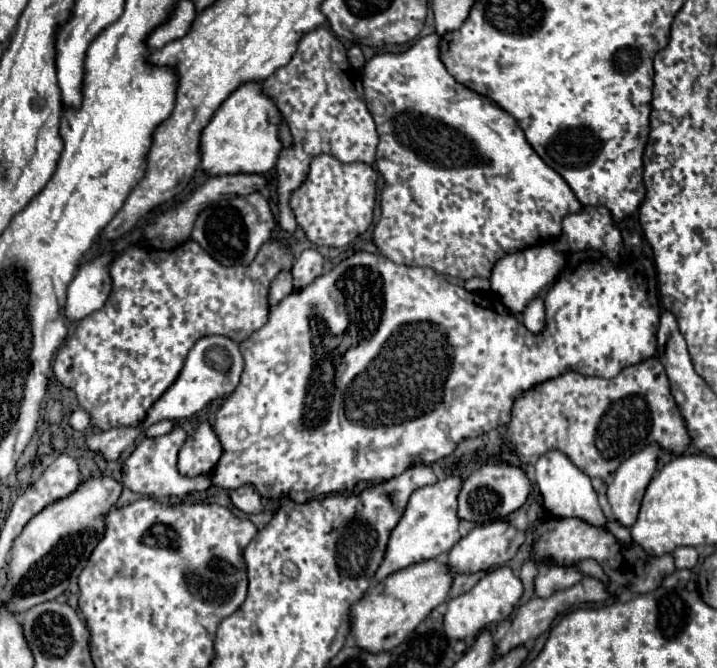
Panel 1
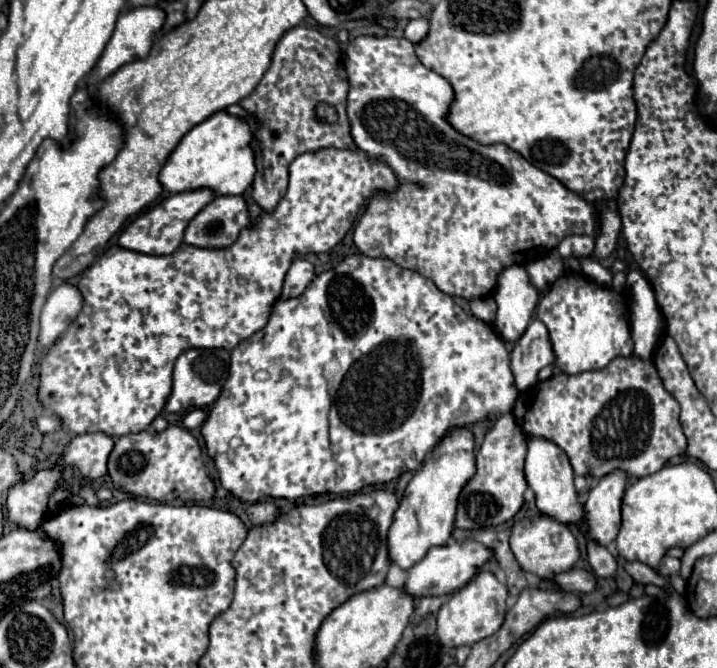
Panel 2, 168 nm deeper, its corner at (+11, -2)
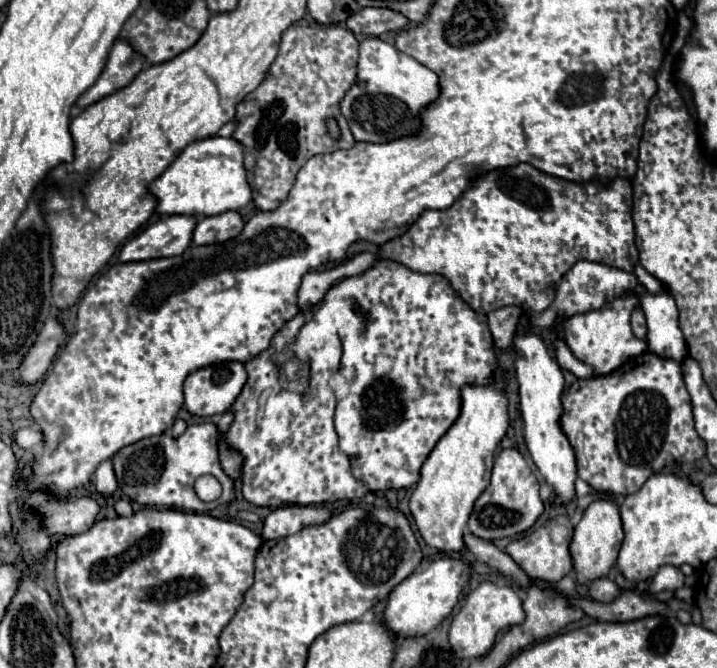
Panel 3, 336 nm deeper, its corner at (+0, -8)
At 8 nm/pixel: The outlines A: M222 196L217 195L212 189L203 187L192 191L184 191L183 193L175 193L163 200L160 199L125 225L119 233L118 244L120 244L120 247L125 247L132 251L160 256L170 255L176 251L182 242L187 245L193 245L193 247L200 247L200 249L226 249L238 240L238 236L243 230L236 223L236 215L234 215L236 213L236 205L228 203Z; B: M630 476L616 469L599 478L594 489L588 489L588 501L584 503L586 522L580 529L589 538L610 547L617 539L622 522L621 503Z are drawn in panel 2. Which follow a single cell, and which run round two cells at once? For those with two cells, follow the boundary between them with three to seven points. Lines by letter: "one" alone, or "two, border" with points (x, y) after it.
A: two, border (217, 195), (189, 221), (183, 232), (183, 241)
B: one

